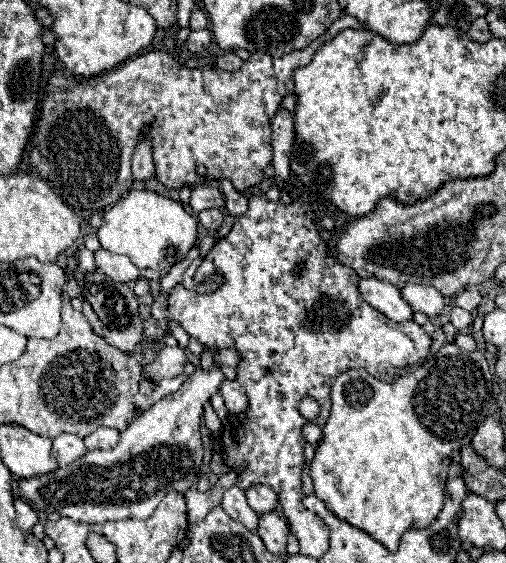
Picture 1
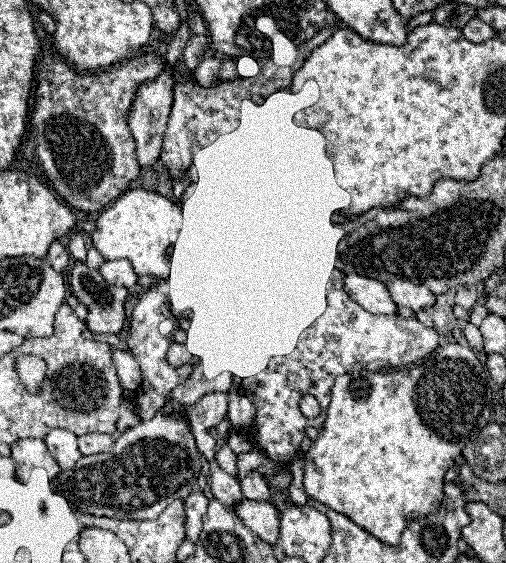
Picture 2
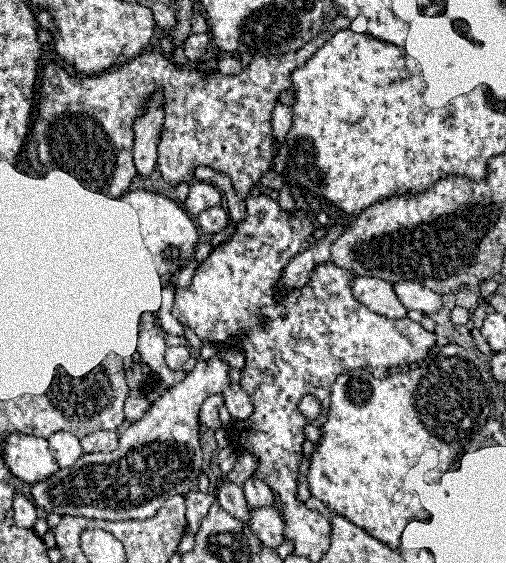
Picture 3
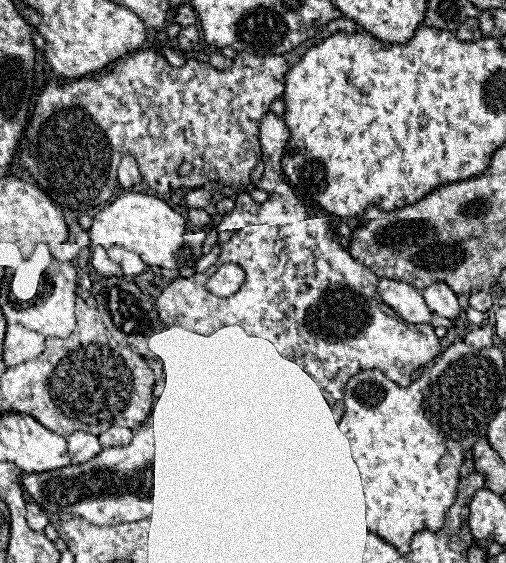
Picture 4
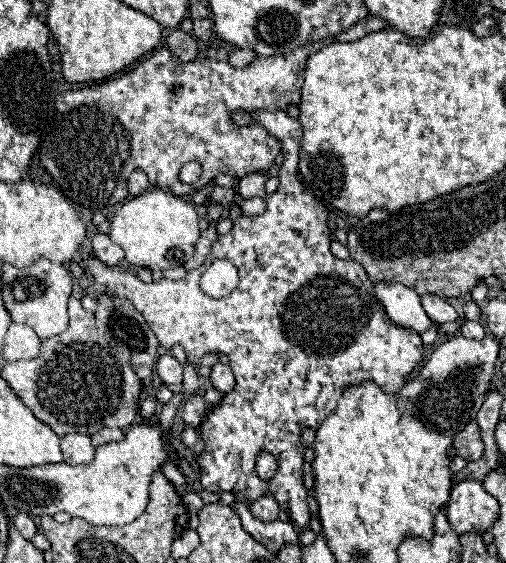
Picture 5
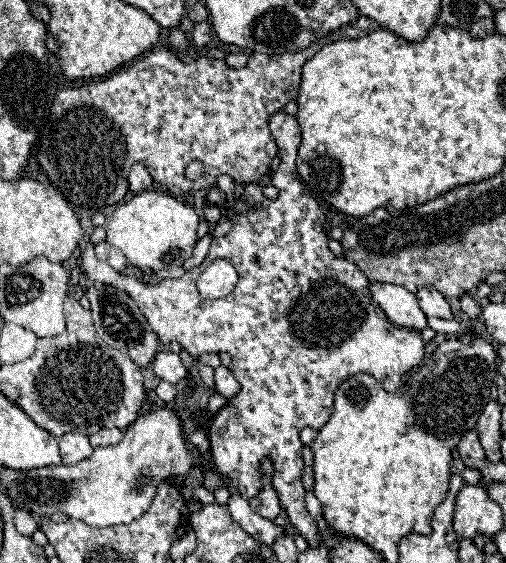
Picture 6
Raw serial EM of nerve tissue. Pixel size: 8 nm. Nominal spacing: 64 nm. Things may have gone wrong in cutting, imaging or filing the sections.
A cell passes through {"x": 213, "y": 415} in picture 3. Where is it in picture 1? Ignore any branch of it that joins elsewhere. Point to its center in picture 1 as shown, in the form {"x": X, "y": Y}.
{"x": 213, "y": 422}

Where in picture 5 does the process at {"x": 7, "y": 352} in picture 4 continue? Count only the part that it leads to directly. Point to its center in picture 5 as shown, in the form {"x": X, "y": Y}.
{"x": 21, "y": 343}

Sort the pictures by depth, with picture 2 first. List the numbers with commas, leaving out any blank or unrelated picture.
2, 3, 1, 4, 6, 5

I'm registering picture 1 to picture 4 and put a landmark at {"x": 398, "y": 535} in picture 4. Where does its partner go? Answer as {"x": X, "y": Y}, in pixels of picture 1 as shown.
{"x": 386, "y": 536}

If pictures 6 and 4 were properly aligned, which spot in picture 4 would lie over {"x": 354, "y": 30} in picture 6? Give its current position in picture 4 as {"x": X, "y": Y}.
{"x": 342, "y": 31}

